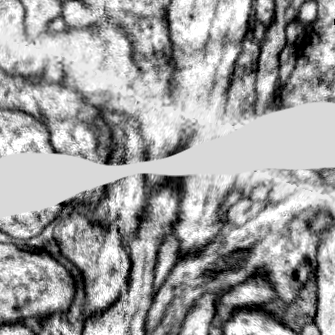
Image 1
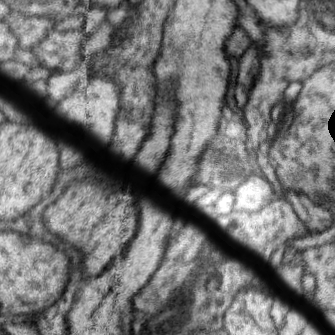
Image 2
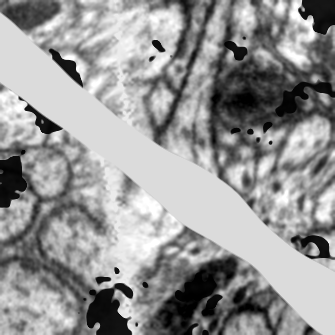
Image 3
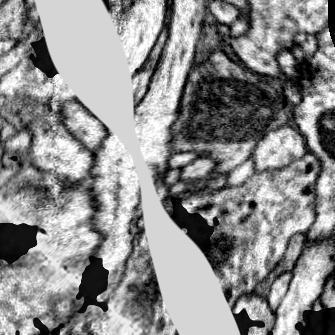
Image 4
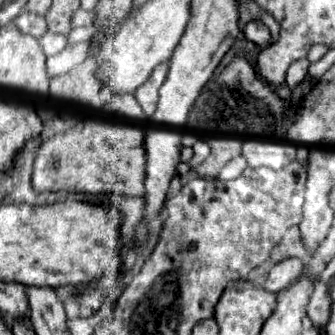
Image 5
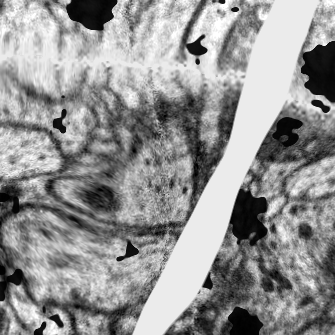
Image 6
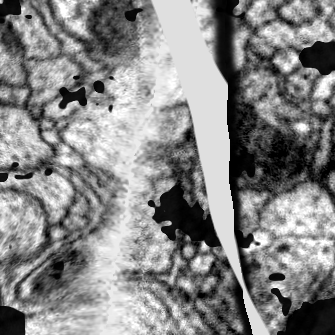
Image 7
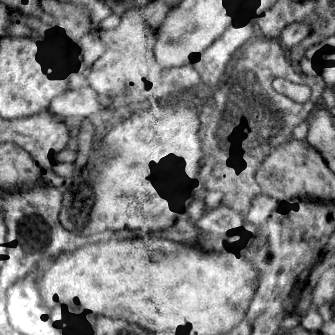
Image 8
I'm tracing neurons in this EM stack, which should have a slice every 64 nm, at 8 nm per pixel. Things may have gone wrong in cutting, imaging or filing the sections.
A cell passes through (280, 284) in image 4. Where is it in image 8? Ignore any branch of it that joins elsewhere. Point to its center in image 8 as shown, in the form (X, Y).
(325, 292)

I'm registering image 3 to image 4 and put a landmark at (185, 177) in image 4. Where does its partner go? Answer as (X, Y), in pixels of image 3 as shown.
(226, 166)

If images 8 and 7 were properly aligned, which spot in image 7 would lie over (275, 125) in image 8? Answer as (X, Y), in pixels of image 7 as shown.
(278, 164)

